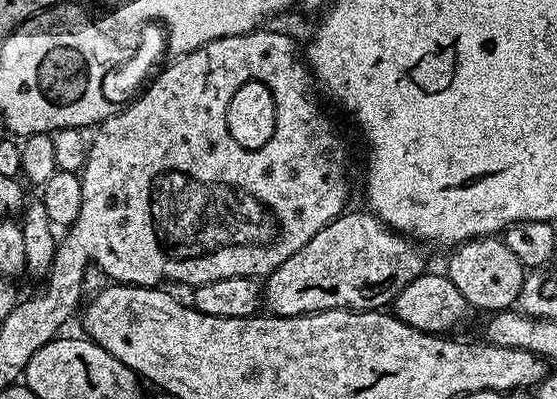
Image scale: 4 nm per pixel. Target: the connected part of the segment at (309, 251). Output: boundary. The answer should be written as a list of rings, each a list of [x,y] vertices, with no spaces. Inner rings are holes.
[[[348,210],[337,216],[325,228],[318,230],[318,234],[314,234],[314,238],[310,238],[310,242],[298,250],[298,254],[290,254],[282,266],[267,276],[262,284],[262,304],[271,315],[308,316],[311,312],[339,308],[349,308],[352,312],[384,310],[395,301],[403,288],[414,282],[414,278],[424,275],[426,265],[423,254],[416,249],[419,247],[409,237],[401,236],[383,224],[371,211],[363,211]]]

